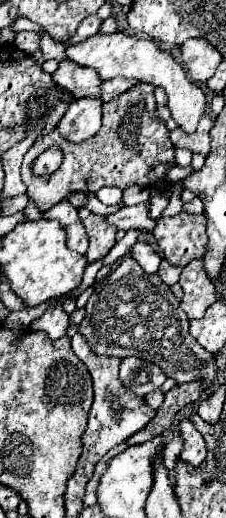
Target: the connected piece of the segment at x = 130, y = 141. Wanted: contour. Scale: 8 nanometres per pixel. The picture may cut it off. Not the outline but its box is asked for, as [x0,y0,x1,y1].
[21,84,176,212]

